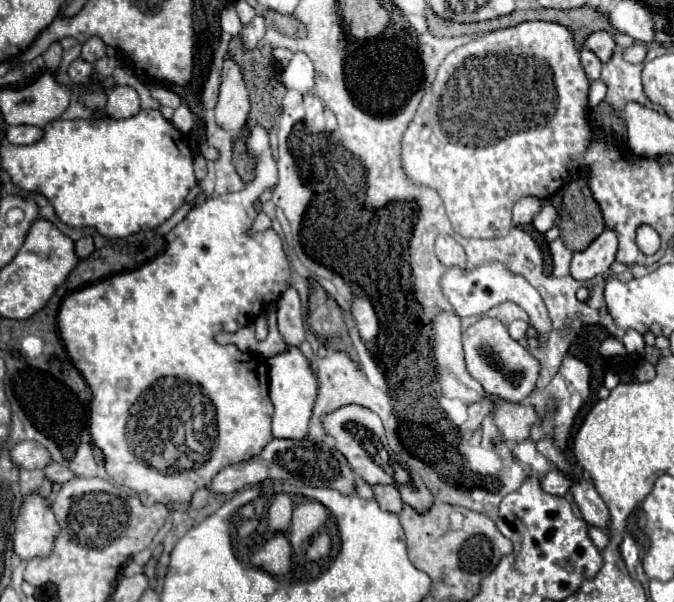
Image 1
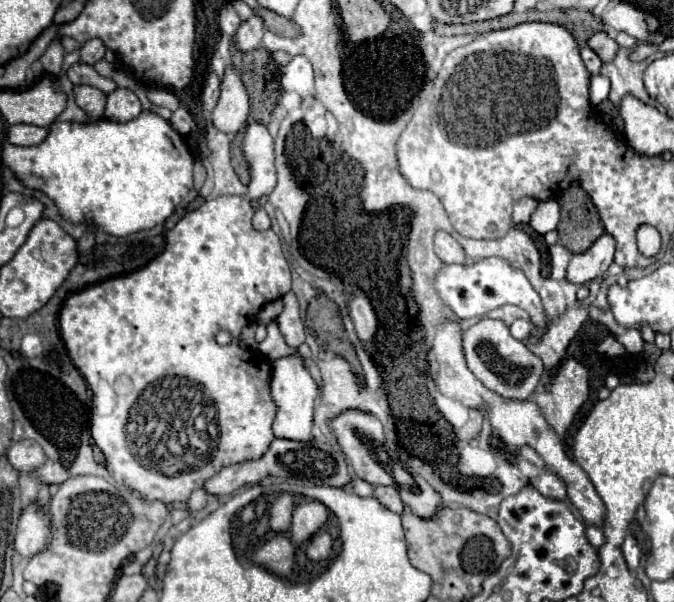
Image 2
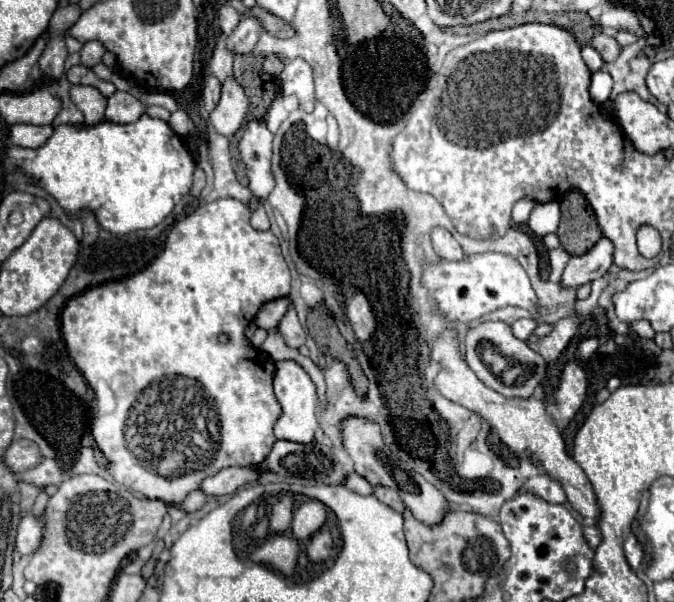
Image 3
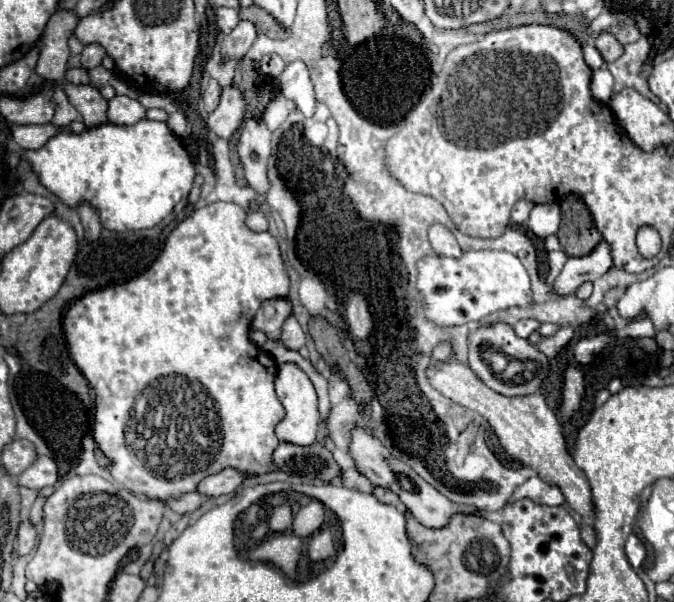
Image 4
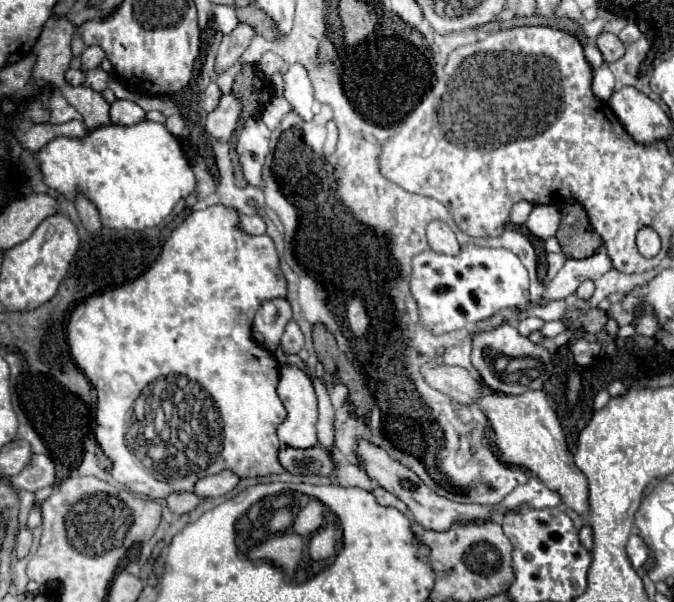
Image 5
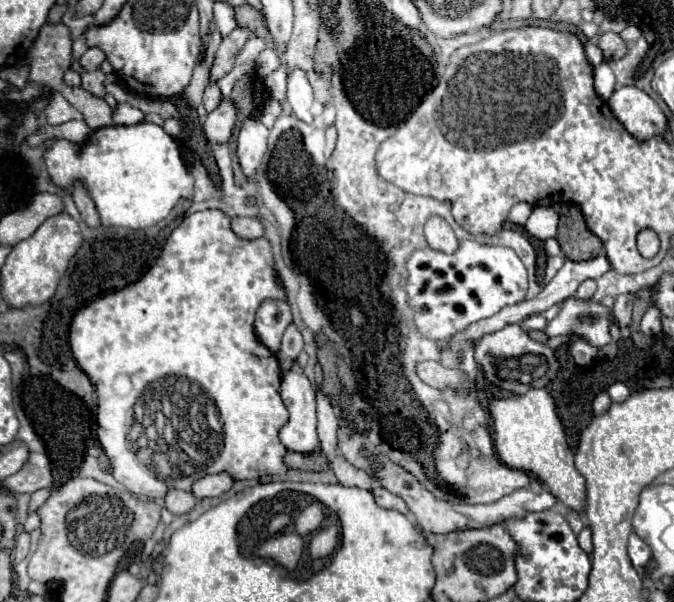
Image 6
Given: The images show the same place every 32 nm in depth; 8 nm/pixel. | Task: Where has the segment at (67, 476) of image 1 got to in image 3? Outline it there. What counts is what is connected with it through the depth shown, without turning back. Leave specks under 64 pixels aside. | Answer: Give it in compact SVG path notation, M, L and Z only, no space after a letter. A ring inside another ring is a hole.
M44 458L38 466L34 466L28 472L24 472L22 478L26 482L36 484L36 486L50 486L50 484L60 484L66 478L66 474L58 466L58 462L54 462L52 458Z

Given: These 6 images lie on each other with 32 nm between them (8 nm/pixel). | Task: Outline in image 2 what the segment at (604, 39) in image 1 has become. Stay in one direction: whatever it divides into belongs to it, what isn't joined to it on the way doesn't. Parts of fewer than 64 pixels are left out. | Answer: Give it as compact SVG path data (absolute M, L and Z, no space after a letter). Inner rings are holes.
M596 32L588 40L588 46L600 56L602 62L610 62L616 56L616 52L618 52L618 44L606 32Z

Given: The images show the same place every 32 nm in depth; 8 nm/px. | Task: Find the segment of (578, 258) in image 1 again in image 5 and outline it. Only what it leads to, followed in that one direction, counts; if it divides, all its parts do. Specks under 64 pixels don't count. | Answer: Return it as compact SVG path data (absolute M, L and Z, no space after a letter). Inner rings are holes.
M600 246L592 256L584 260L566 260L562 270L556 274L556 278L546 286L544 302L546 300L560 300L576 292L576 288L584 280L598 280L602 274L606 274L612 268L612 260L608 256L608 250Z

